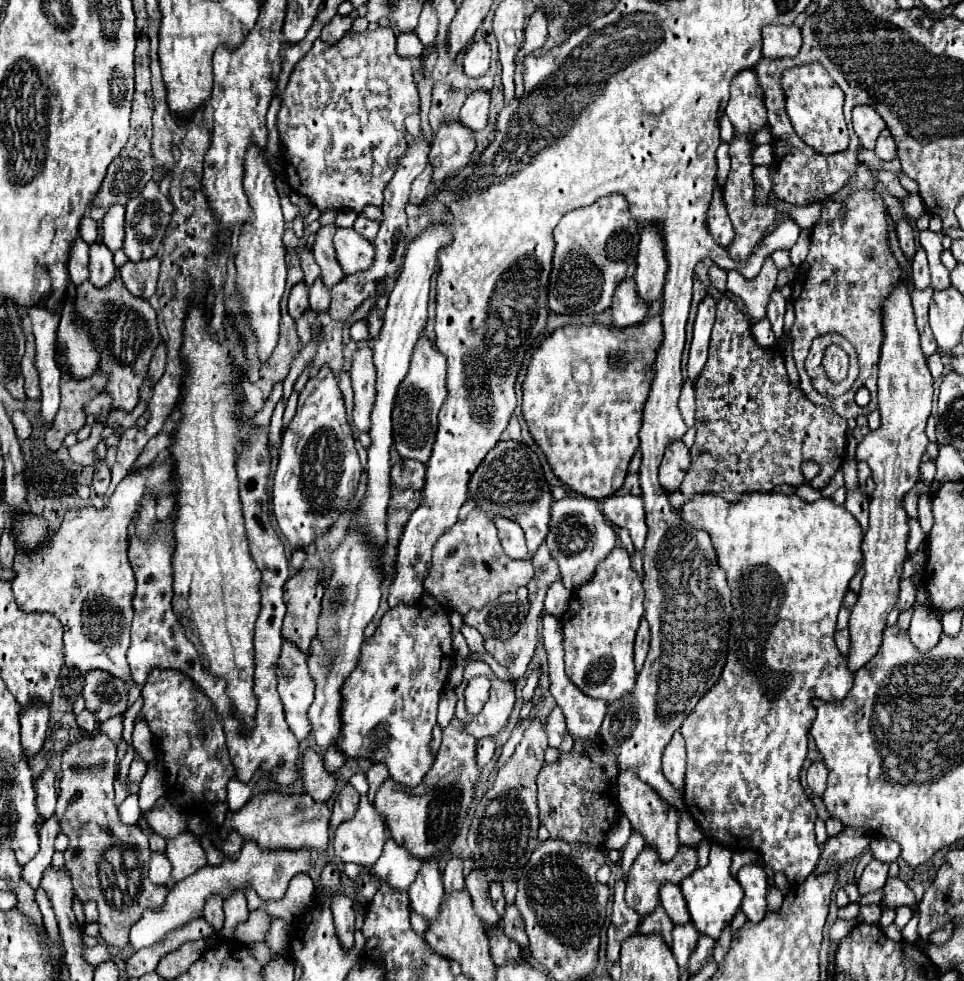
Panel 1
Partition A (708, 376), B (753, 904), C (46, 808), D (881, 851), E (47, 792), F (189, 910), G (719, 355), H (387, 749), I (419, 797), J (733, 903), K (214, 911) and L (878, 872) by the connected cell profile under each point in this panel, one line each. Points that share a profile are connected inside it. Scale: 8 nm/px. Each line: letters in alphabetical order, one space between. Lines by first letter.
A G
B
C E
D
F
H
I
J
K
L

